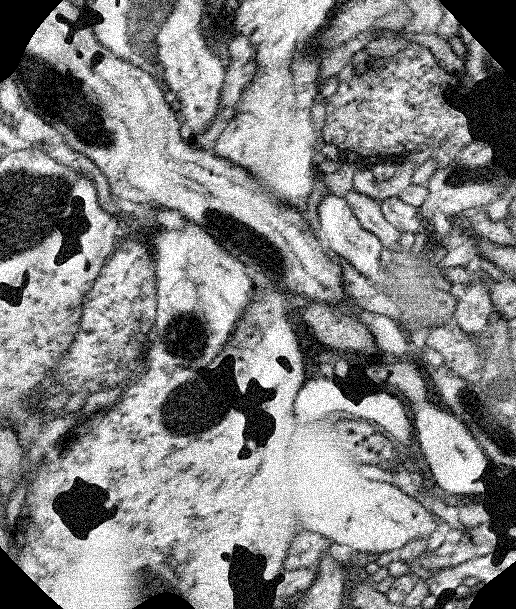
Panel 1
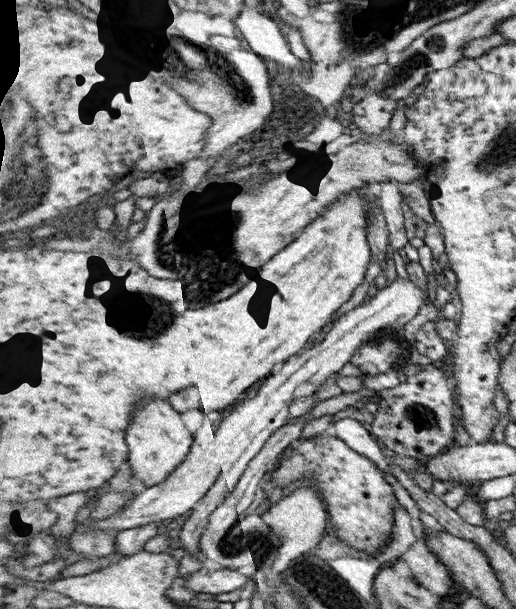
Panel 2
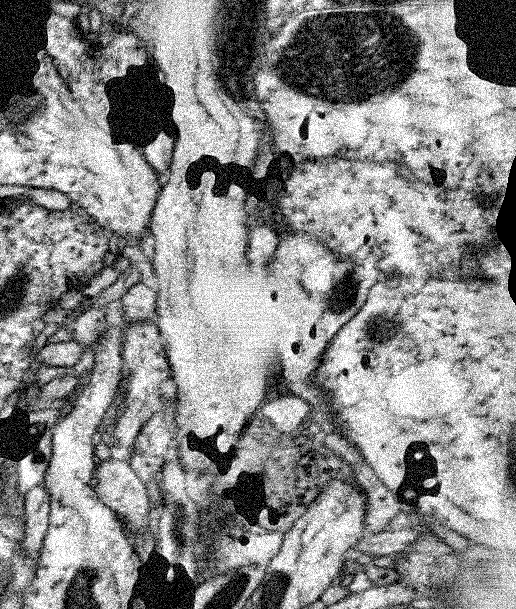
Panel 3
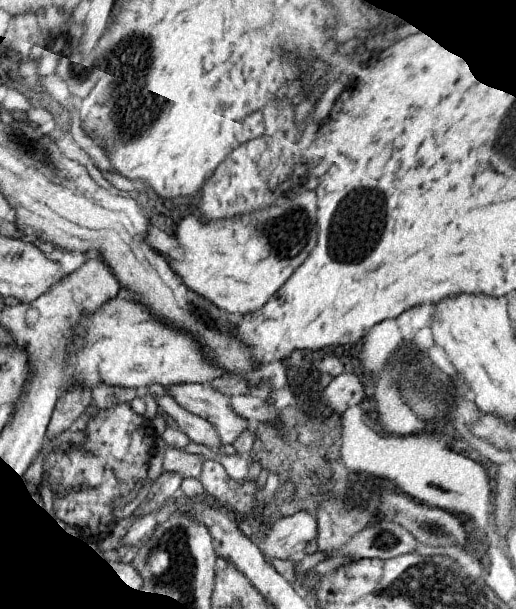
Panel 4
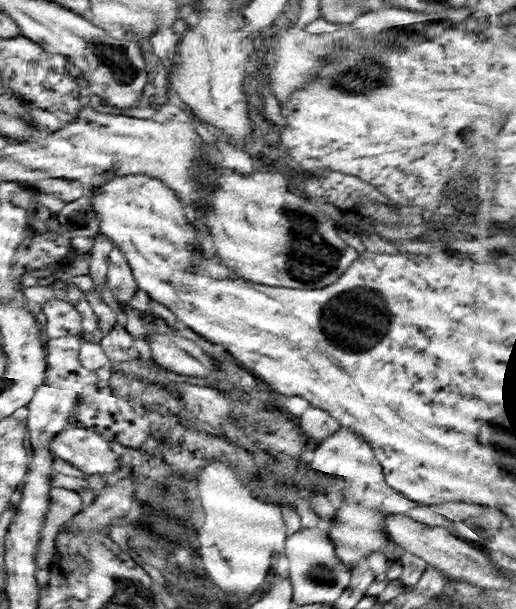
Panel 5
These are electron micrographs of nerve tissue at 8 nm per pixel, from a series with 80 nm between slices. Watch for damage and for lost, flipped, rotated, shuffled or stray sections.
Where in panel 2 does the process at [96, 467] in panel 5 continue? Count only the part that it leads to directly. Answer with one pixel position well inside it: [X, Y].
[480, 463]

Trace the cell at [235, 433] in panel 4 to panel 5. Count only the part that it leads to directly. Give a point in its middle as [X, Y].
[119, 278]

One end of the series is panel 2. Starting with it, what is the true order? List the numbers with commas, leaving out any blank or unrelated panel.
2, 5, 4, 1, 3

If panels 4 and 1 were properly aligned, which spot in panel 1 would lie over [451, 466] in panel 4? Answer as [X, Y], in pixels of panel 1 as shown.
[439, 454]

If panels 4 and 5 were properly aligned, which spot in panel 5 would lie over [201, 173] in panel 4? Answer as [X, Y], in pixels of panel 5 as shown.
[319, 163]

